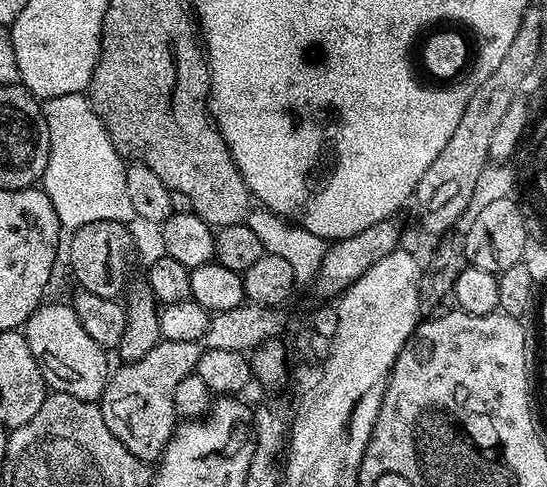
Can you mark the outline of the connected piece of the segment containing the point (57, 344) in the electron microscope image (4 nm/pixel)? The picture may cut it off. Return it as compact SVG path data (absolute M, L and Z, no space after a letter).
M43 303L26 320L24 332L32 359L36 359L47 386L53 392L92 402L101 398L104 387L110 382L112 364L106 358L109 357L107 350L96 343L96 339L91 339L84 327L80 327L80 319L76 319L74 308L69 304Z

